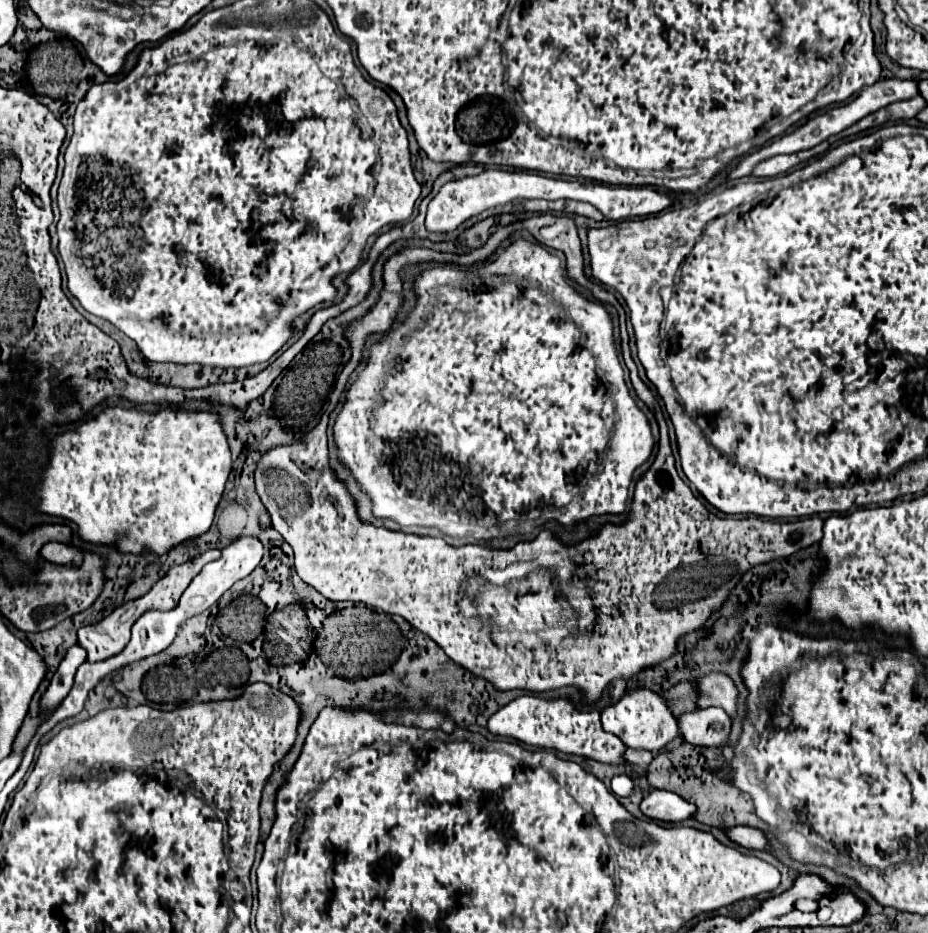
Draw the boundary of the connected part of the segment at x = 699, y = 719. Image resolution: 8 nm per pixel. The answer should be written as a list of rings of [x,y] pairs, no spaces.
[[[708,707],[694,713],[684,713],[678,719],[678,727],[684,739],[692,745],[724,747],[728,745],[732,721],[720,707]]]

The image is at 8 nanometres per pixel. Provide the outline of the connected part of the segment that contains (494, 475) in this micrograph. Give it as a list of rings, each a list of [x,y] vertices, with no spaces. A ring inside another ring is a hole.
[[[524,239],[512,243],[502,255],[498,255],[492,263],[486,263],[484,267],[478,265],[462,271],[451,264],[438,264],[426,270],[426,273],[416,275],[412,280],[417,300],[415,310],[402,326],[387,331],[384,338],[372,349],[368,365],[350,385],[346,393],[346,405],[334,425],[340,459],[348,463],[356,479],[370,493],[374,501],[374,515],[394,519],[400,527],[420,523],[426,527],[436,527],[452,537],[474,535],[476,541],[492,541],[494,537],[508,535],[512,529],[525,533],[526,536],[531,534],[535,527],[552,519],[575,533],[573,526],[578,523],[586,524],[590,515],[624,513],[632,473],[648,459],[654,439],[646,415],[636,407],[624,383],[624,371],[614,351],[612,323],[606,309],[596,301],[586,301],[566,283],[566,275],[556,255],[546,251],[542,245],[528,243]],[[506,259],[512,259],[508,261],[508,267],[504,267]],[[423,311],[432,313],[424,317],[424,314],[421,314]]]

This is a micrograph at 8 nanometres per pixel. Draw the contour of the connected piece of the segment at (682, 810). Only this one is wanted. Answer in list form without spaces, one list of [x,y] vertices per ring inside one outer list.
[[[652,789],[650,795],[646,795],[642,799],[640,809],[650,819],[666,821],[666,823],[678,823],[678,821],[694,817],[696,805],[686,801],[686,799],[682,799],[680,795],[676,795],[672,791]]]

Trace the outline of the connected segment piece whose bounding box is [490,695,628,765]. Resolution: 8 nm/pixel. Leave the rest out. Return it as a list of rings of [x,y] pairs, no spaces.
[[[522,695],[490,717],[490,733],[502,737],[514,737],[526,745],[556,749],[562,753],[582,755],[606,765],[626,765],[624,751],[628,749],[622,739],[606,733],[600,723],[598,711],[580,711],[568,699],[546,701],[534,695]]]

